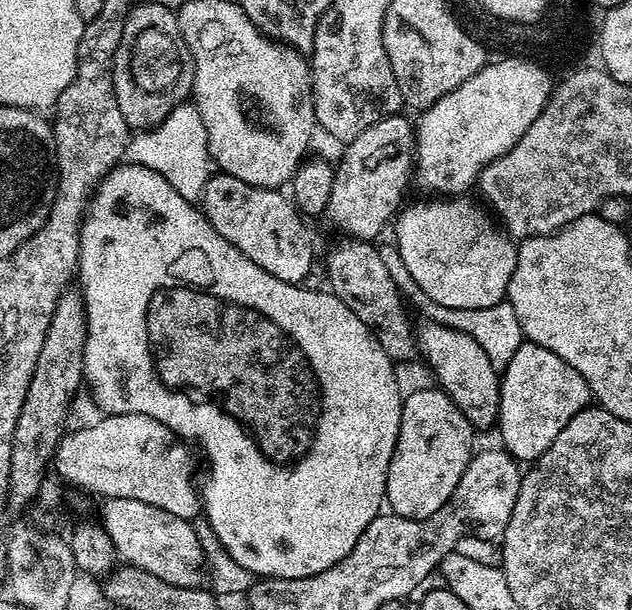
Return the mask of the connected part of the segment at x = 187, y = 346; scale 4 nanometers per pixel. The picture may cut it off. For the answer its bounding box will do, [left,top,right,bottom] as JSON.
[76,162,404,579]

